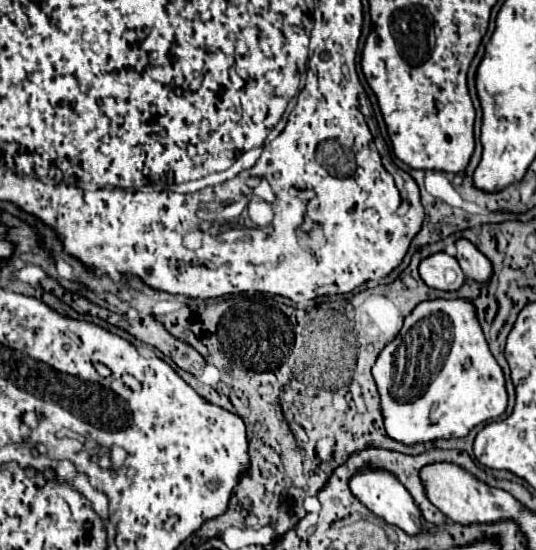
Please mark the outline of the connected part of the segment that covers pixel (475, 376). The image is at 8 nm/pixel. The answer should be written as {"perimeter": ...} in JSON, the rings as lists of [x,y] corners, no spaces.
{"perimeter":[[[427,300],[421,302],[407,318],[401,332],[379,354],[373,366],[373,378],[381,396],[381,414],[389,438],[413,446],[435,440],[463,438],[475,426],[499,418],[507,410],[505,376],[489,352],[483,330],[477,322],[475,308],[467,300]]]}

